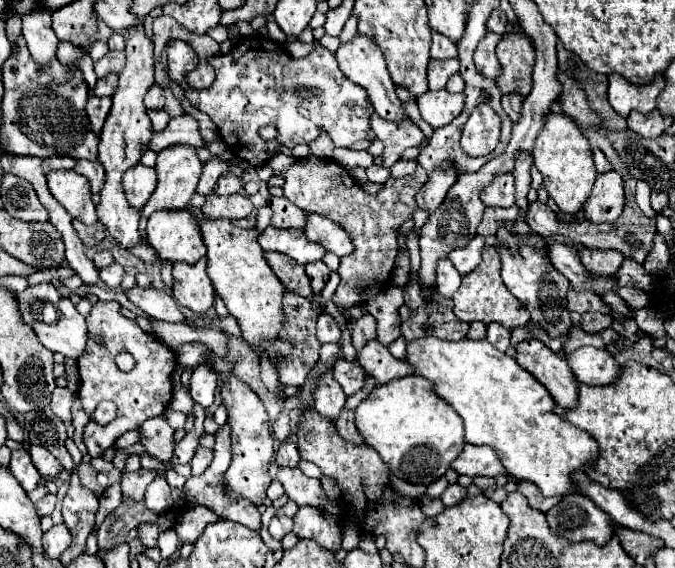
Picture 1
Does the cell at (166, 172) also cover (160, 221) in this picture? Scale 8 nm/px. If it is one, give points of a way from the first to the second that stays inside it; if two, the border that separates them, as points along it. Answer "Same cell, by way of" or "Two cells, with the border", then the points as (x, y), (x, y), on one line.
Two cells, with the border (148, 241), (146, 225), (149, 221), (149, 218), (156, 211), (177, 211), (188, 209)

